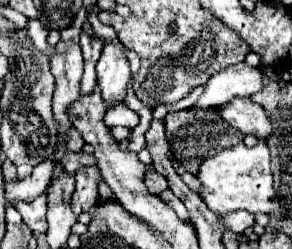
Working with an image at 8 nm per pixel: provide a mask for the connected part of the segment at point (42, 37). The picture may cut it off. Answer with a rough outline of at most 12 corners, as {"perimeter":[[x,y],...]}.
{"perimeter":[[28,20],[26,34],[34,46],[50,54],[48,32],[40,20]]}

